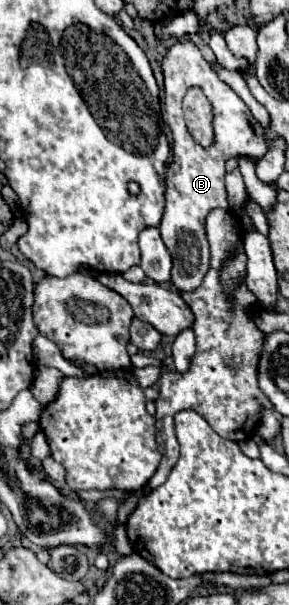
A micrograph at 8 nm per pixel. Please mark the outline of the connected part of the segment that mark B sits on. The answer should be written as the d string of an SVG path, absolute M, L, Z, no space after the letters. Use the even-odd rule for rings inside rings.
M182 38L174 46L168 48L166 56L162 58L162 72L164 76L164 103L167 124L174 136L174 160L166 166L166 206L164 206L164 216L160 222L160 234L162 240L172 254L172 284L178 290L194 290L200 286L206 270L208 270L208 240L204 232L204 222L206 214L212 208L222 208L228 206L226 200L226 188L224 188L224 164L230 158L236 156L252 156L252 158L262 158L268 150L266 140L264 140L264 128L260 126L260 132L254 132L252 124L252 112L244 104L244 100L228 88L216 72L212 72L210 64L202 58L198 46ZM198 86L206 98L212 102L212 128L214 128L214 142L204 148L200 146L190 132L186 130L184 124L184 114L182 114L182 98L188 88Z

